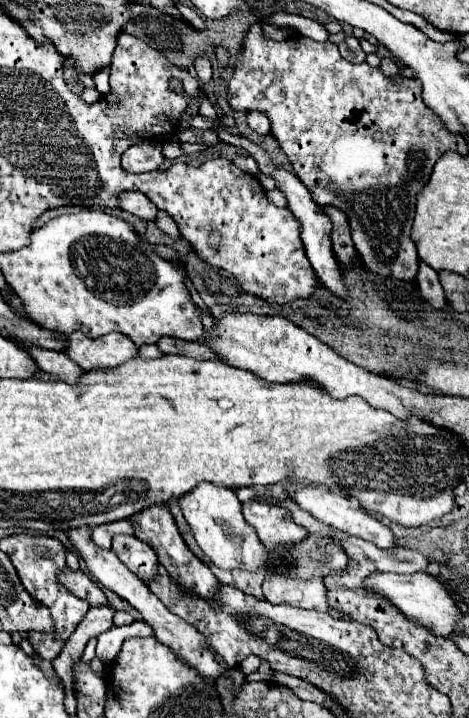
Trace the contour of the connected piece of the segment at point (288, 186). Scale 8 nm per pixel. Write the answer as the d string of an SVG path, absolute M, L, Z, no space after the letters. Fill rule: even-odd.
M274 165L274 169L276 169L276 171L274 171L276 187L286 195L290 211L294 213L294 217L296 217L296 219L300 221L300 225L302 225L302 241L304 241L308 259L310 259L310 263L312 263L312 269L316 271L318 279L322 281L322 285L324 285L328 291L332 291L332 293L338 295L340 299L346 299L346 285L342 283L342 273L340 273L338 261L336 261L336 257L334 257L332 243L330 243L330 231L332 231L330 217L320 211L320 207L312 201L310 191L300 183L298 177L294 177L292 173L286 173L286 171L284 171L282 167L278 167L278 165Z

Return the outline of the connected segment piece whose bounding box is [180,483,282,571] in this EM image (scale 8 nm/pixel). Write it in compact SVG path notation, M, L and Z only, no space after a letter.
M200 483L194 491L186 493L184 497L180 497L180 509L188 521L188 525L192 527L192 533L200 545L200 549L210 557L210 561L220 567L220 569L248 569L248 571L258 571L258 567L262 569L270 569L270 567L278 567L278 563L282 563L282 559L272 559L270 551L266 551L264 543L258 539L254 527L250 527L242 515L242 503L238 501L238 497L234 495L232 489L226 487L214 487L212 483Z

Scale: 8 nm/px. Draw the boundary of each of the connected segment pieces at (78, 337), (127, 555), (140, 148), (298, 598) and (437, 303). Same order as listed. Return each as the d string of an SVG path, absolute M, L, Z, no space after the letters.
M72 333L64 339L68 339L66 355L84 371L118 367L138 357L138 347L122 333L108 333L98 339L90 339L84 333Z
M114 535L112 551L140 579L154 579L154 575L158 573L156 553L148 543L140 541L134 535Z
M140 143L132 145L121 157L121 165L130 173L146 173L154 171L162 165L162 149L156 143Z
M270 571L264 579L262 589L264 589L264 597L276 605L286 603L286 605L318 609L318 611L330 609L326 599L326 587L320 579L300 581L300 579L290 579L280 571Z
M420 263L420 269L418 269L418 287L420 287L422 297L434 309L444 309L446 297L444 297L442 285L438 281L438 273L430 265L426 265L426 263Z

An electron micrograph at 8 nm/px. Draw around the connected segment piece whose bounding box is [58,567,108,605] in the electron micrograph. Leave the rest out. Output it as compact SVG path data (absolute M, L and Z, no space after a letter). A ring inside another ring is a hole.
M64 567L64 571L58 573L58 583L62 583L76 597L88 601L90 605L106 605L108 603L104 597L104 591L80 569L72 571L70 567Z

